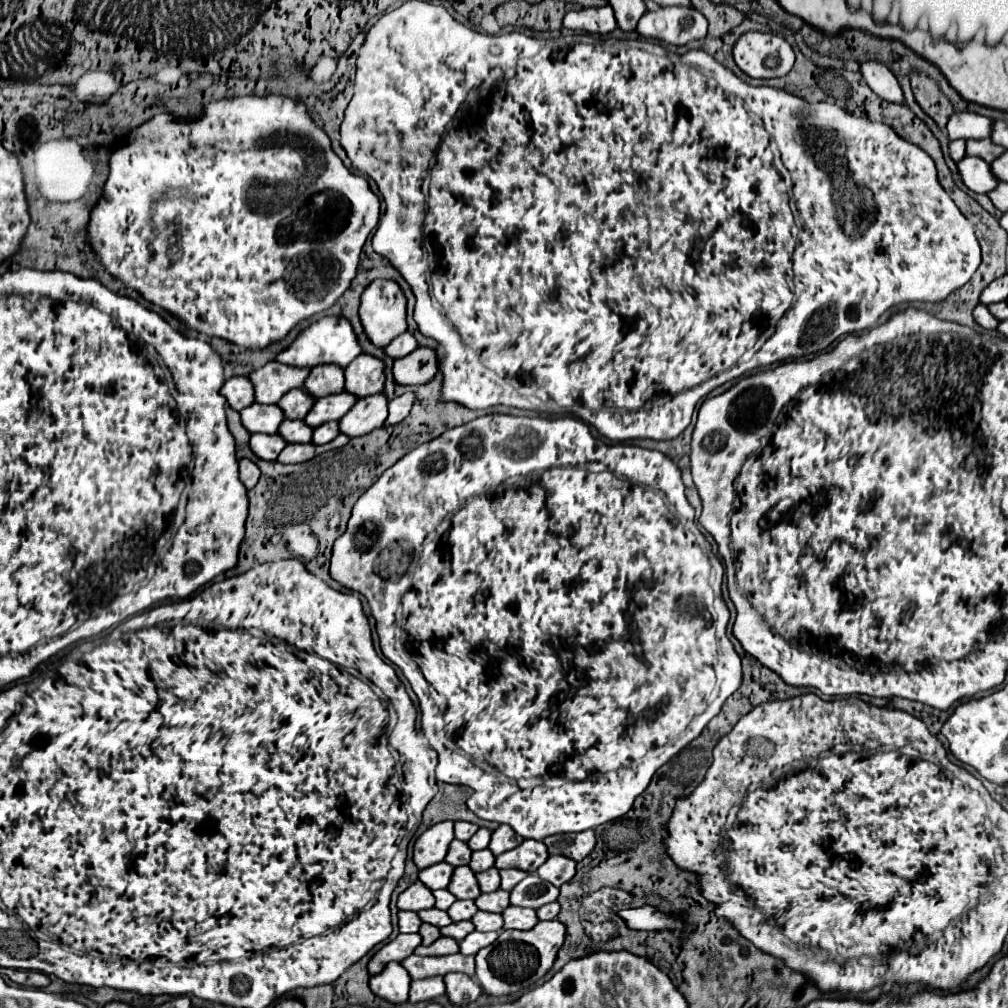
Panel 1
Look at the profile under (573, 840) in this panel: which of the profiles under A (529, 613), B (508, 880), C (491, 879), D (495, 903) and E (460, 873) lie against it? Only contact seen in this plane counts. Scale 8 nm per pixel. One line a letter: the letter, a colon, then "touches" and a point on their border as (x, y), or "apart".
A: touches (568, 832)
B: apart
C: apart
D: apart
E: apart

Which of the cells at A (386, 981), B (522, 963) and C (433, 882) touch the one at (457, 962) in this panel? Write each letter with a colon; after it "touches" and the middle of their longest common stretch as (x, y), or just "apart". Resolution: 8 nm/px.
A: touches (406, 970)
B: touches (475, 966)
C: apart

